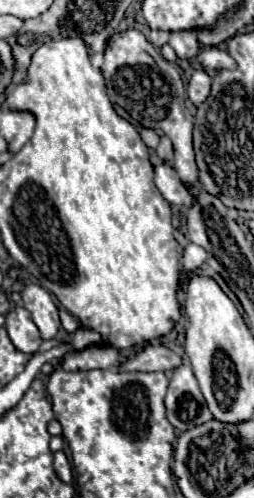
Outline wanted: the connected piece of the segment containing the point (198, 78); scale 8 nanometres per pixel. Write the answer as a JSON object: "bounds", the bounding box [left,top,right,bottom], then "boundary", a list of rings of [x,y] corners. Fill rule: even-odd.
{"bounds":[187,69,211,105],"boundary":[[[203,69],[193,71],[193,75],[191,75],[191,79],[189,79],[189,85],[187,85],[187,95],[189,95],[189,99],[191,99],[195,105],[201,105],[201,103],[207,99],[209,89],[211,89],[211,77],[209,77]]]}

